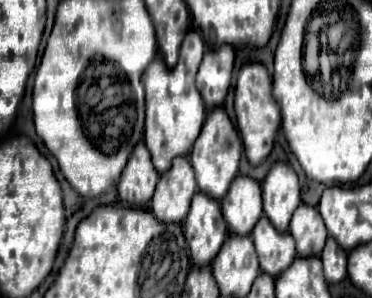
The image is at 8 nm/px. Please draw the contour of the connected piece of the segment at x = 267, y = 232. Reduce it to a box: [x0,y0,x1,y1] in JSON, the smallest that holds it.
[252,216,296,278]

